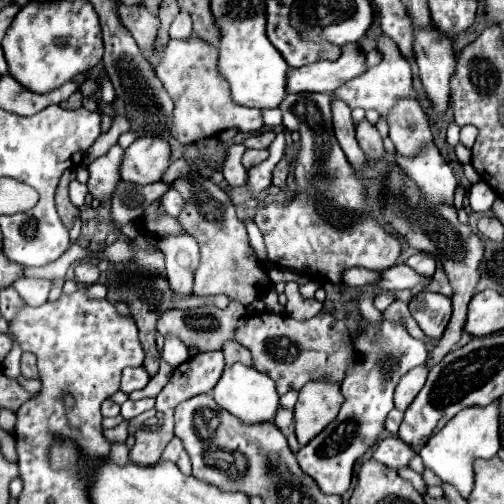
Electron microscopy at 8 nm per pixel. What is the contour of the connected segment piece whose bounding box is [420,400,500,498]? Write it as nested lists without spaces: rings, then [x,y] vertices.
[[[498,400],[484,408],[466,408],[460,416],[454,416],[438,434],[434,434],[420,450],[424,464],[442,480],[452,484],[462,498],[468,498],[474,486],[472,464],[476,458],[492,458],[500,450],[498,438]]]

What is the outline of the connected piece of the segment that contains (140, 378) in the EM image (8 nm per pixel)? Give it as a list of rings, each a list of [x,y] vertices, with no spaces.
[[[142,366],[140,368],[126,368],[122,372],[122,386],[120,386],[120,390],[124,394],[130,394],[134,390],[144,388],[148,384],[148,380],[150,380],[150,376],[148,376],[148,372]]]

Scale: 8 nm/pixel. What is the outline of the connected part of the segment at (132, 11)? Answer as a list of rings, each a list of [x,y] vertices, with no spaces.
[[[120,4],[118,12],[122,18],[122,24],[130,30],[130,34],[136,40],[136,44],[140,46],[140,50],[150,52],[156,38],[158,38],[160,20],[152,12],[148,12],[144,6],[128,8],[128,6]]]

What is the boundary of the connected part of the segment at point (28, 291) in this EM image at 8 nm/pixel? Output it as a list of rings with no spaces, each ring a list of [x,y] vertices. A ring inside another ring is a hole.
[[[20,278],[14,288],[20,292],[20,296],[26,300],[28,306],[40,306],[46,302],[50,290],[52,290],[52,280],[42,280],[42,278]]]

